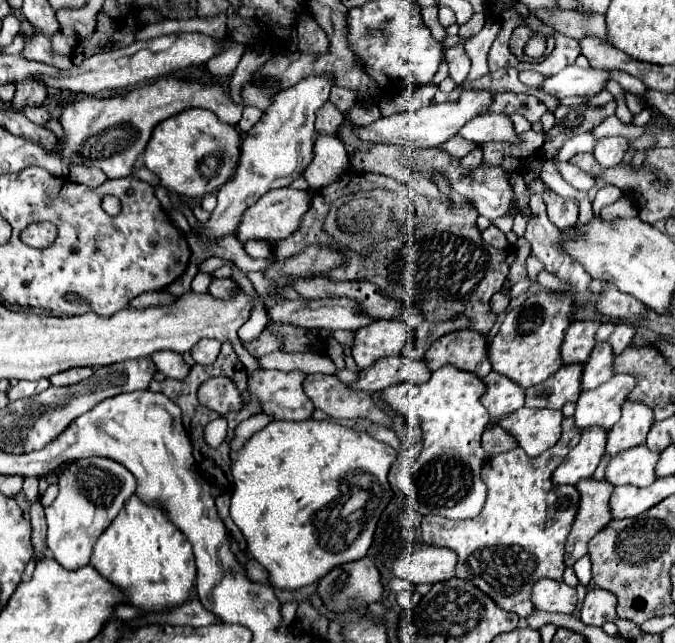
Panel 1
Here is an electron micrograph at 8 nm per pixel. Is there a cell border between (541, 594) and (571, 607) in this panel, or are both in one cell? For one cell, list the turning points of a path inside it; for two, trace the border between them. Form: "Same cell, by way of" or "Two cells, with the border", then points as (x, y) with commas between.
Same cell, by way of (562, 603)

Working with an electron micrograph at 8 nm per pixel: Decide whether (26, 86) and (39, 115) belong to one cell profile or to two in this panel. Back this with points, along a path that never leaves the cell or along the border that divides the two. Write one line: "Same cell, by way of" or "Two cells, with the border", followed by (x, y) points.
Two cells, with the border (24, 114), (25, 109), (45, 105)

